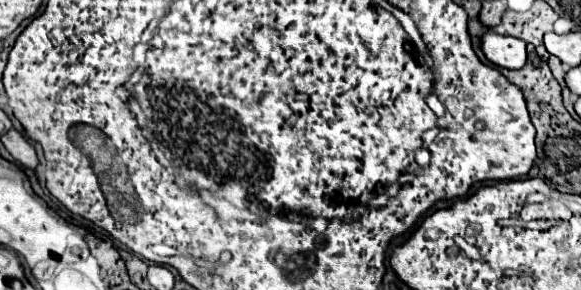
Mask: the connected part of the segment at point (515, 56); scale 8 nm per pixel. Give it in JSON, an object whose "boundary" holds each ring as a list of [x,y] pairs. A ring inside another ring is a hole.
{"boundary":[[[491,29],[481,35],[481,51],[493,65],[505,69],[521,69],[527,61],[525,41],[511,35],[497,35]]]}

